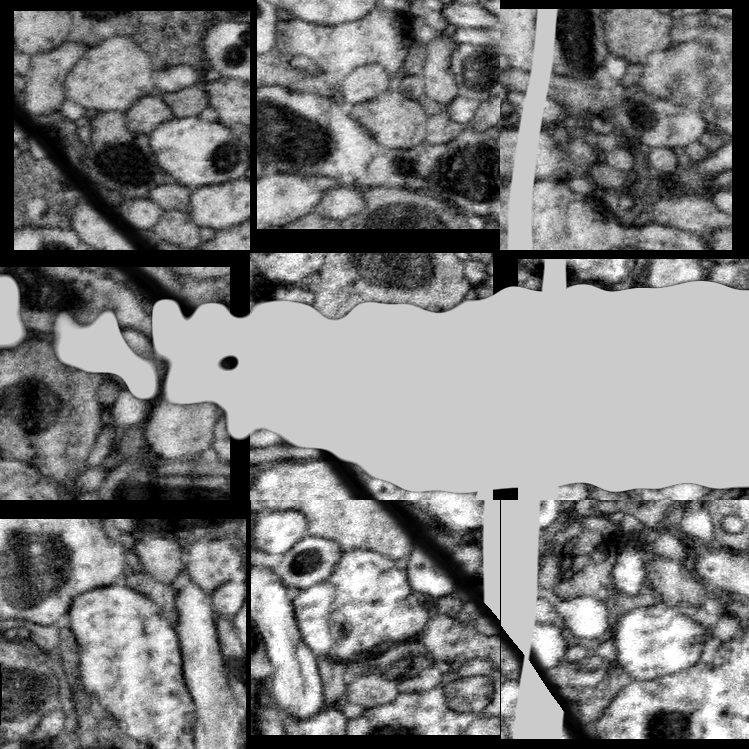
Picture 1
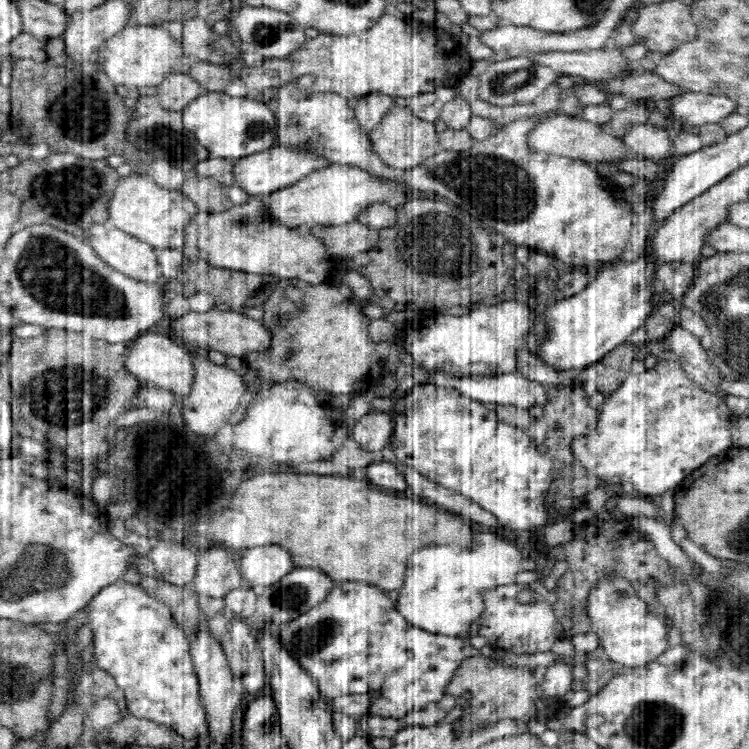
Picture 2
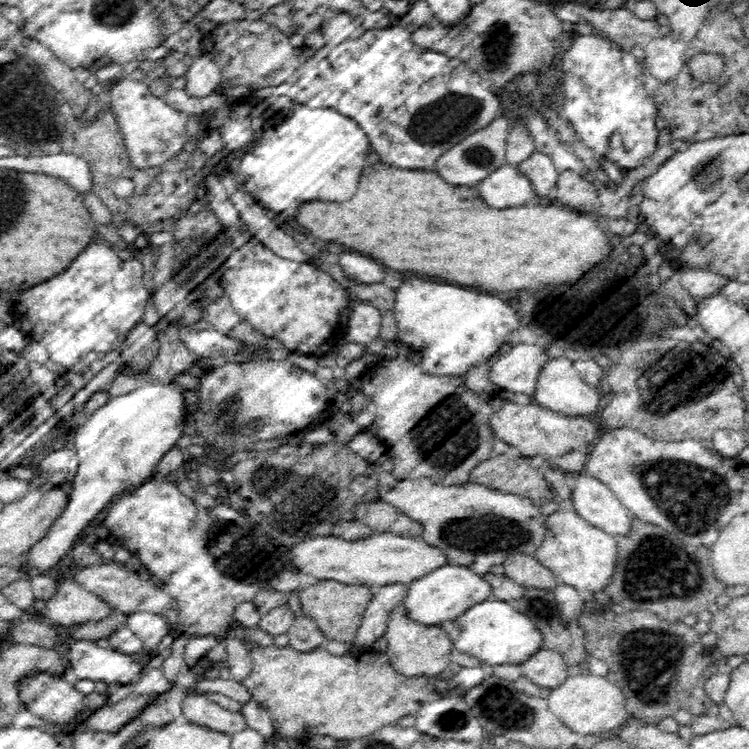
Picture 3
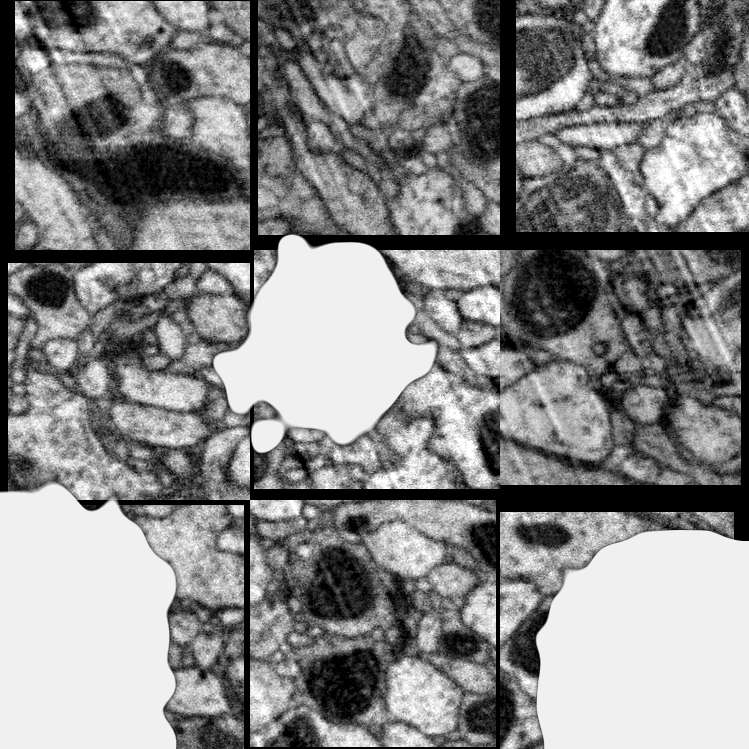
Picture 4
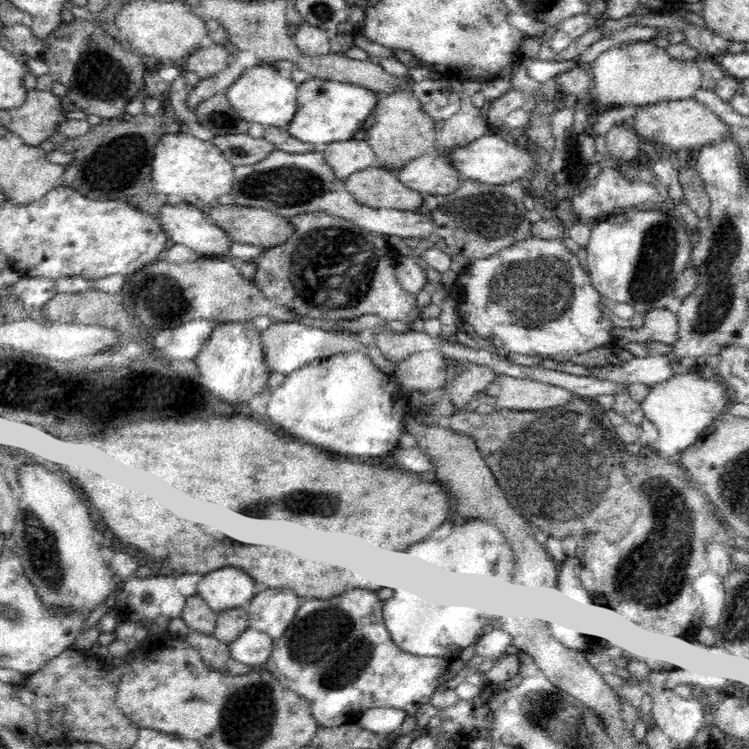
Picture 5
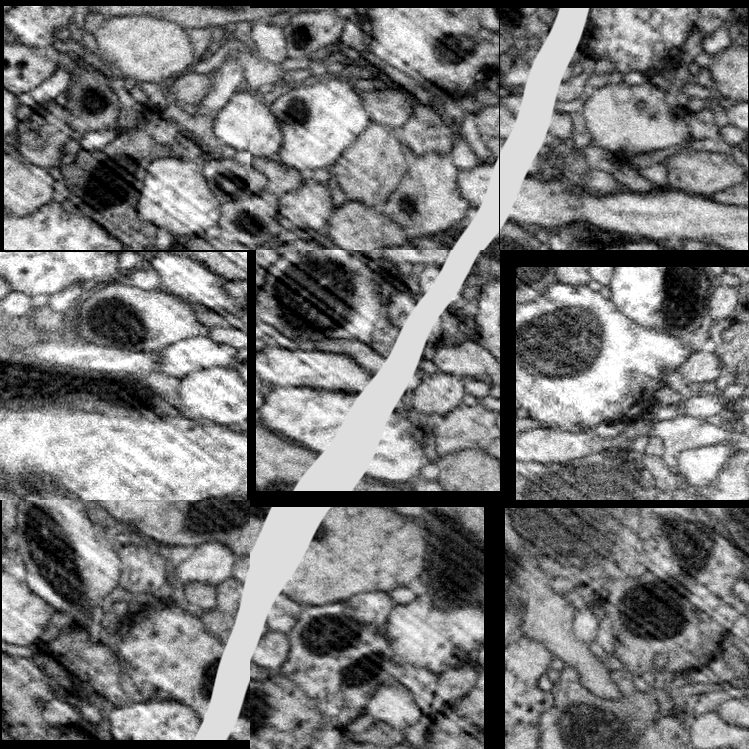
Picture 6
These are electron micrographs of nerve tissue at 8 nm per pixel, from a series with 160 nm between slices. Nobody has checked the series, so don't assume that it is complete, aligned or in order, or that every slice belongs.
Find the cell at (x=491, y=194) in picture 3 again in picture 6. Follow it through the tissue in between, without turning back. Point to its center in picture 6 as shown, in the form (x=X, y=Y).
(x=212, y=563)

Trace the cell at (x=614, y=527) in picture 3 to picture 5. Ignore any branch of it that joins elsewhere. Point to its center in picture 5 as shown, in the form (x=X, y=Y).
(x=186, y=224)

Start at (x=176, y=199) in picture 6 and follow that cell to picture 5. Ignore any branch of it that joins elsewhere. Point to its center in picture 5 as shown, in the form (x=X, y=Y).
(x=194, y=168)

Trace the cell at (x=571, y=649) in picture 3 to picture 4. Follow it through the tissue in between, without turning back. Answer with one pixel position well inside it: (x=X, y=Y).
(x=459, y=643)

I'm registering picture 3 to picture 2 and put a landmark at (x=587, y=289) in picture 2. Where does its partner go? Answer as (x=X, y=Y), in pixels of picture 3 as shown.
(x=158, y=448)

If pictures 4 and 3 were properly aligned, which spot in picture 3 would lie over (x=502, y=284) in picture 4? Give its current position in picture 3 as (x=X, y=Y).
(x=487, y=452)

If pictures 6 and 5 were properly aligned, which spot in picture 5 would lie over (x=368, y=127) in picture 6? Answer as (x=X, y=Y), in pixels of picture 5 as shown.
(x=395, y=104)

